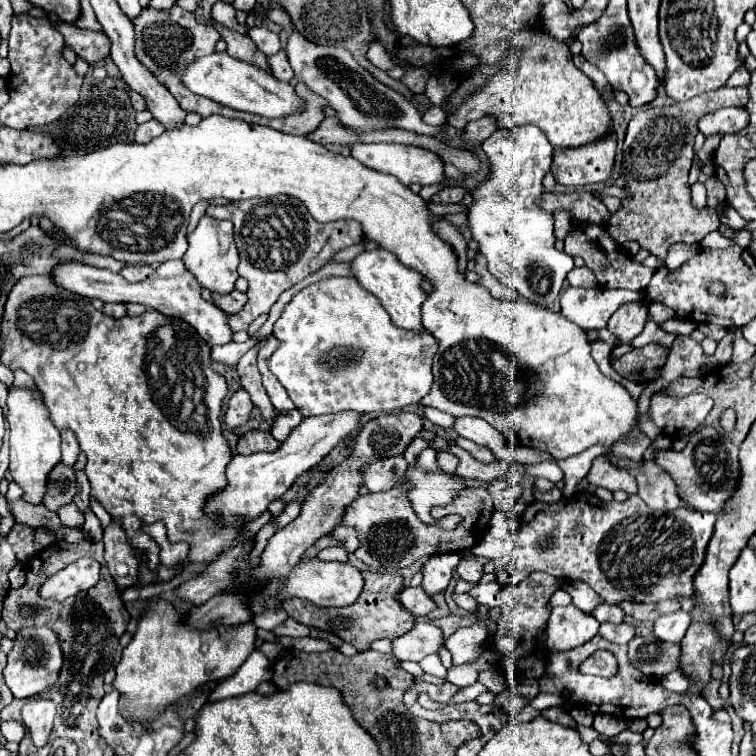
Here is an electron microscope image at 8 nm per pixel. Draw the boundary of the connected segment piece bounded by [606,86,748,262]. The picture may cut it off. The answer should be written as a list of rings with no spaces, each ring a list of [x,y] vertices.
[[[746,86],[720,88],[716,92],[702,94],[700,98],[692,98],[688,102],[642,110],[630,120],[624,146],[632,148],[638,144],[638,148],[626,152],[622,162],[622,176],[628,182],[626,190],[630,192],[630,198],[622,200],[622,208],[616,214],[612,214],[612,218],[606,224],[606,230],[610,230],[610,236],[618,244],[636,240],[644,250],[648,250],[652,256],[664,262],[668,248],[672,244],[676,242],[698,244],[706,234],[718,230],[720,220],[716,208],[692,206],[688,186],[688,172],[694,160],[692,146],[698,134],[698,120],[702,116],[726,106],[746,106],[746,102],[748,102]]]

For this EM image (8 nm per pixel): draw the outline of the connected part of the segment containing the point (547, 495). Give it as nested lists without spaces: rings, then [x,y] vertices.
[[[534,486],[534,498],[536,500],[544,500],[544,502],[556,502],[556,500],[560,500],[562,498],[562,492],[554,486],[552,490],[548,490],[548,492],[540,492],[536,486]]]

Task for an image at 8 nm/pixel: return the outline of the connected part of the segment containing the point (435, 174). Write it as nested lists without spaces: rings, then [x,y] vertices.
[[[354,144],[354,148],[350,148],[350,154],[360,160],[364,166],[370,166],[372,170],[384,172],[384,174],[392,174],[396,176],[402,184],[420,184],[420,186],[428,186],[428,184],[438,184],[444,180],[444,162],[432,154],[430,150],[418,148],[418,146],[408,146],[408,144]]]

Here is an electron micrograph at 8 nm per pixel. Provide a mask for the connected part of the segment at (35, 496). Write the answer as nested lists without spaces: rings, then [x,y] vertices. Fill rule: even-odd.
[[[12,386],[8,392],[8,424],[10,424],[10,474],[24,490],[24,500],[40,504],[48,472],[60,462],[60,432],[50,420],[38,388]]]

